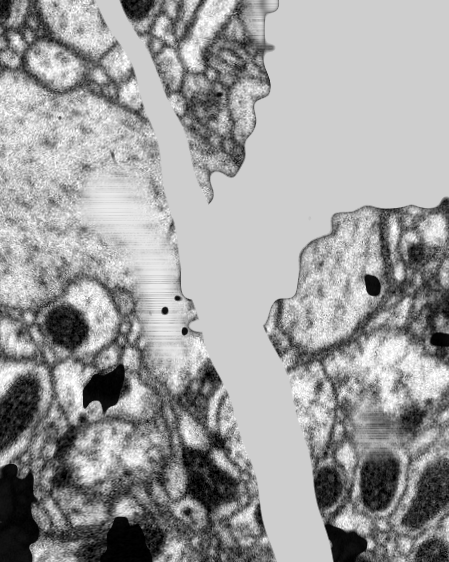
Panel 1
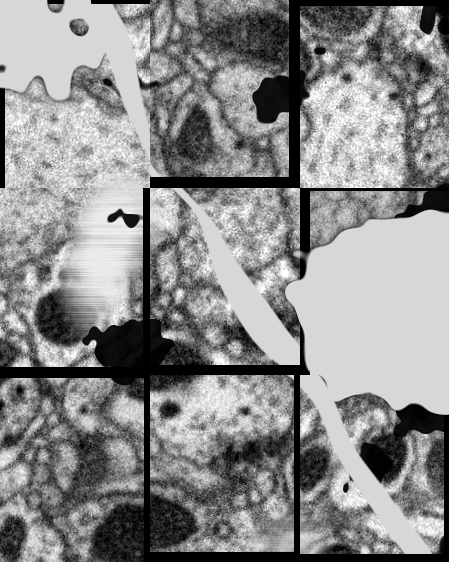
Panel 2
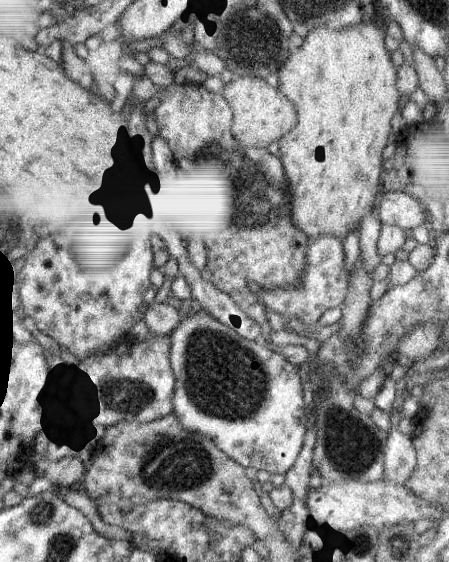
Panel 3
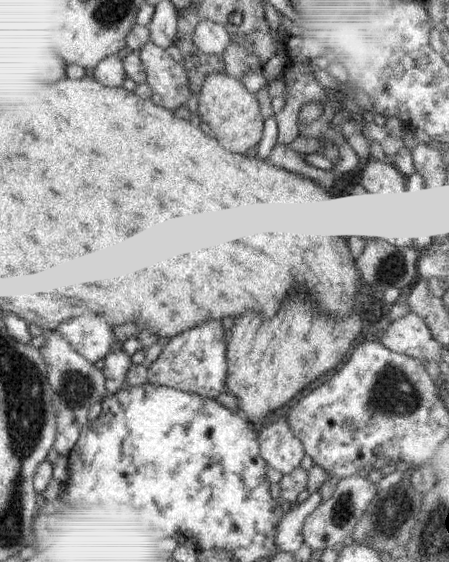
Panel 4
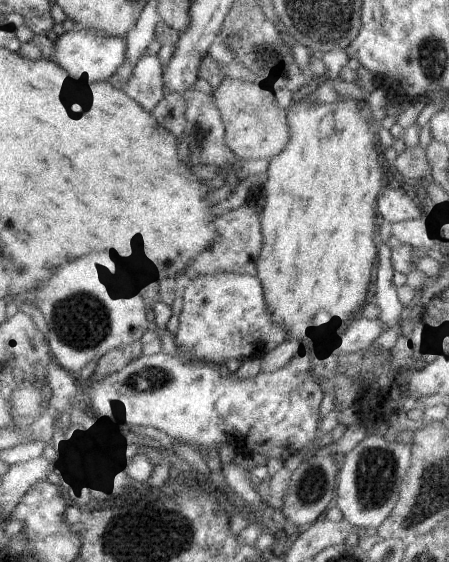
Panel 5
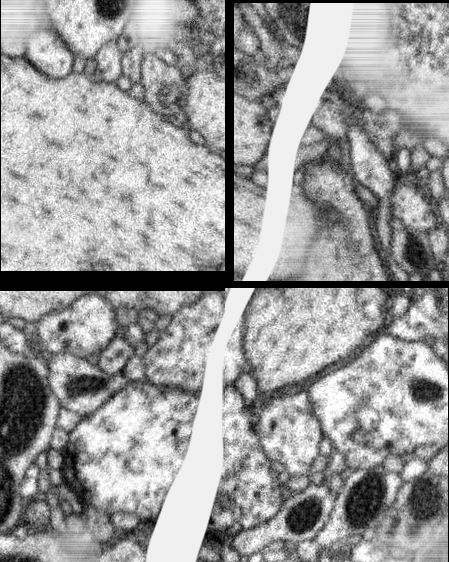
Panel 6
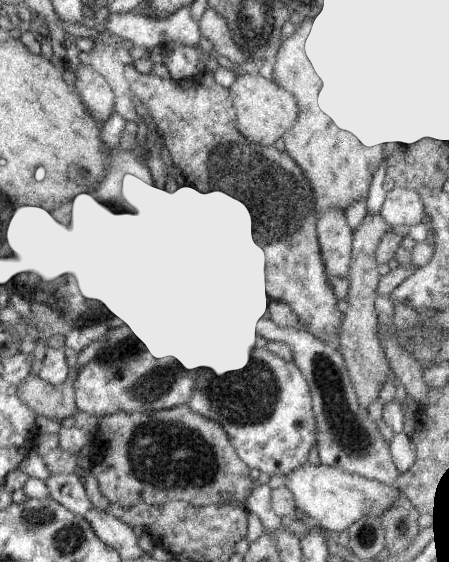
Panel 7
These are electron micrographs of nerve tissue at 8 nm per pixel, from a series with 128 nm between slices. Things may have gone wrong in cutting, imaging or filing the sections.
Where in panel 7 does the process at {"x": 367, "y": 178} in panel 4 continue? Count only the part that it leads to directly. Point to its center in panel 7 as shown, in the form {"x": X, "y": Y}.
{"x": 401, "y": 208}

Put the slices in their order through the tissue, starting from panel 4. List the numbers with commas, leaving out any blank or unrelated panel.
4, 6, 1, 5, 2, 3, 7

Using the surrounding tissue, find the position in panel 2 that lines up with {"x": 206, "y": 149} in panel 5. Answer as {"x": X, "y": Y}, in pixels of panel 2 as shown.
{"x": 199, "y": 136}

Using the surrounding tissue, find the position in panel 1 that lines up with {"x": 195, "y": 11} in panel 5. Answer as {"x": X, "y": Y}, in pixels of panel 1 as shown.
{"x": 205, "y": 7}

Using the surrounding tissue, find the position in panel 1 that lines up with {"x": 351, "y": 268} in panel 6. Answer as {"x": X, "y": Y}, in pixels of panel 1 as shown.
{"x": 350, "y": 257}

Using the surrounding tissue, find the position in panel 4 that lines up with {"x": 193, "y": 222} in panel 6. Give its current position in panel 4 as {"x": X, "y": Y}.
{"x": 214, "y": 252}

